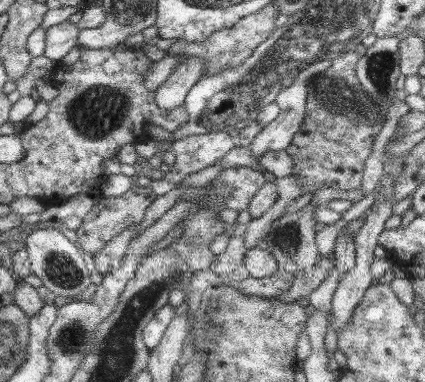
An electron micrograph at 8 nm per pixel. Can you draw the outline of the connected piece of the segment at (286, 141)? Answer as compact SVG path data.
M320 60L306 65L306 67L299 70L298 74L292 77L293 84L291 86L275 95L274 99L281 108L280 117L264 128L264 131L256 137L256 140L250 146L252 154L258 158L258 161L269 152L284 153L290 147L292 141L294 141L296 131L298 131L305 118L305 101L309 88L309 79L314 75L318 75L318 72L324 71L330 64L330 60Z

